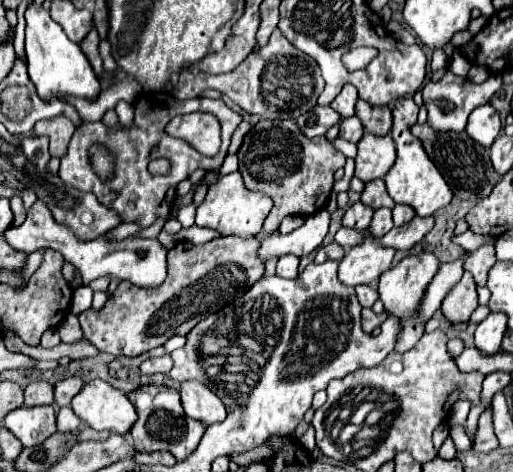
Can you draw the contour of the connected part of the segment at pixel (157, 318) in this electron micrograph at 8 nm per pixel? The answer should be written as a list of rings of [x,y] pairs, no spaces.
[[[224,236],[210,240],[206,244],[190,244],[178,242],[168,252],[168,276],[156,288],[138,288],[130,282],[120,282],[120,286],[110,292],[104,308],[86,310],[80,314],[80,326],[84,330],[84,338],[92,342],[100,352],[108,352],[114,356],[140,356],[156,346],[162,346],[174,334],[188,334],[202,318],[218,312],[226,304],[238,300],[256,280],[264,274],[264,262],[258,262],[258,240],[256,238],[240,238],[240,236]]]

